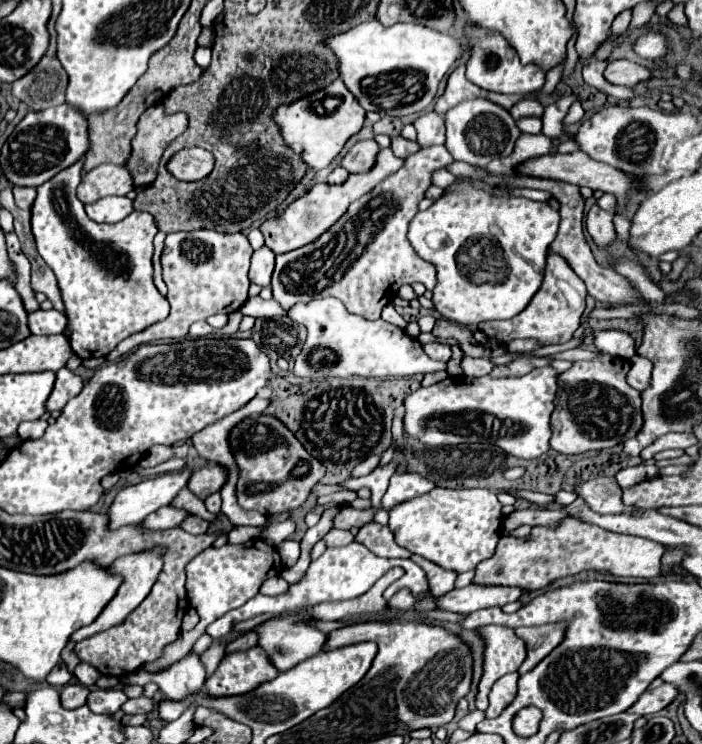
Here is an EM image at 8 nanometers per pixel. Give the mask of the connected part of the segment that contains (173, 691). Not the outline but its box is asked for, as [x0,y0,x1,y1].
[121,652,207,698]

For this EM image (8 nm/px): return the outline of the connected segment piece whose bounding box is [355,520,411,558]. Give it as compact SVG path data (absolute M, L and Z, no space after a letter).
M375 520L367 522L365 526L361 526L357 536L355 536L355 540L365 544L377 556L389 556L389 558L409 558L411 556L409 550L401 548L393 540L393 534L391 534L389 526L381 526Z

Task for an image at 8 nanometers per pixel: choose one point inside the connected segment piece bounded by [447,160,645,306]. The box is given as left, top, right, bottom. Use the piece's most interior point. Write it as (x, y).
(604, 284)

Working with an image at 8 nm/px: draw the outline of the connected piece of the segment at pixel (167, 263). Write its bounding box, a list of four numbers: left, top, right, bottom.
[106,230,253,361]

